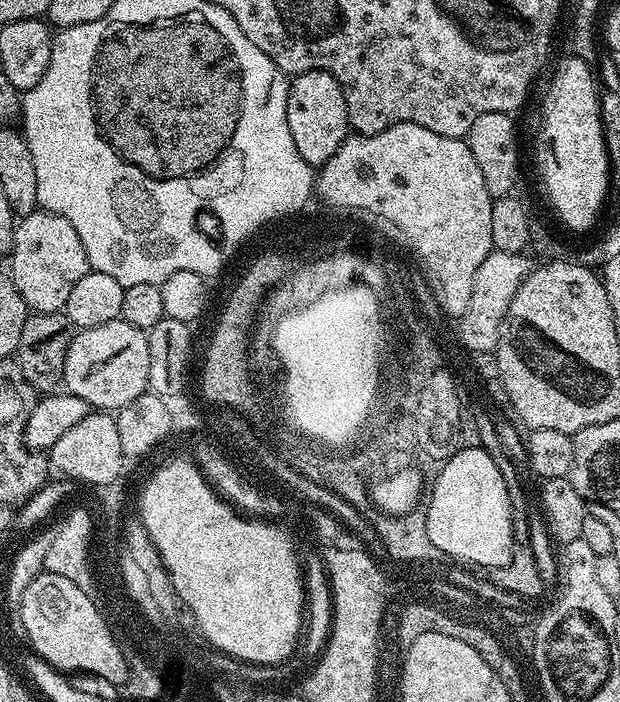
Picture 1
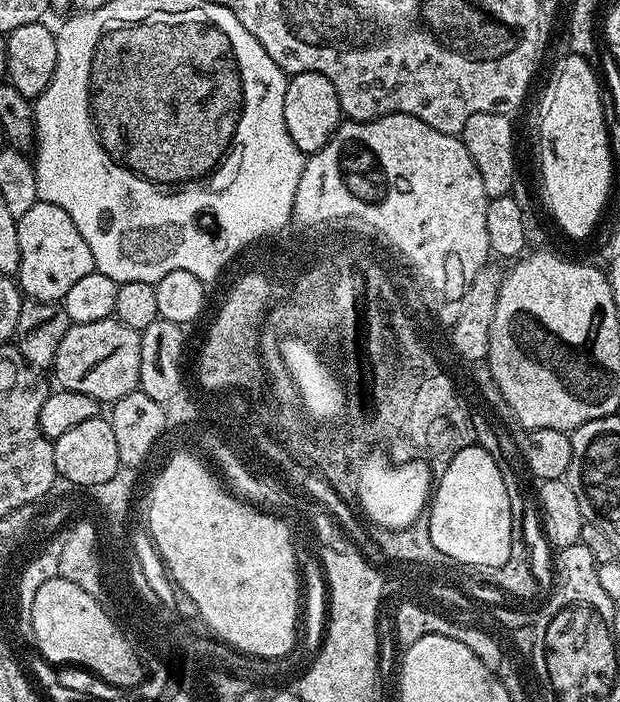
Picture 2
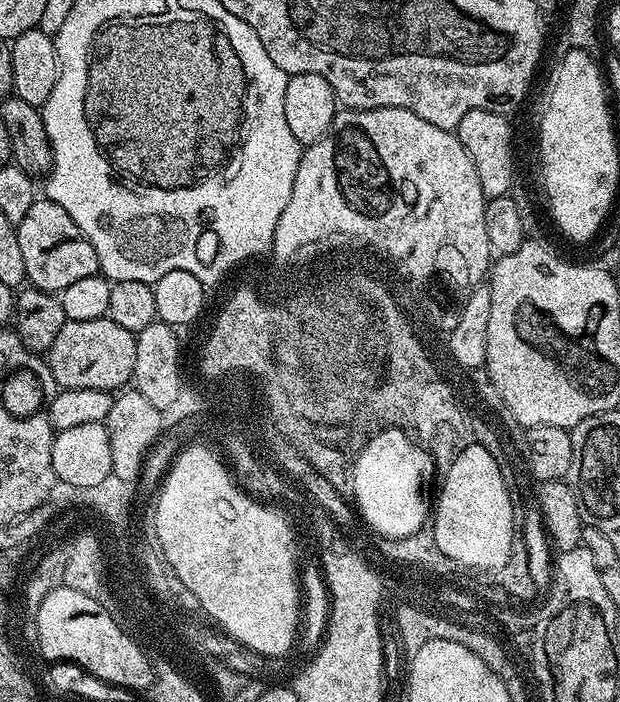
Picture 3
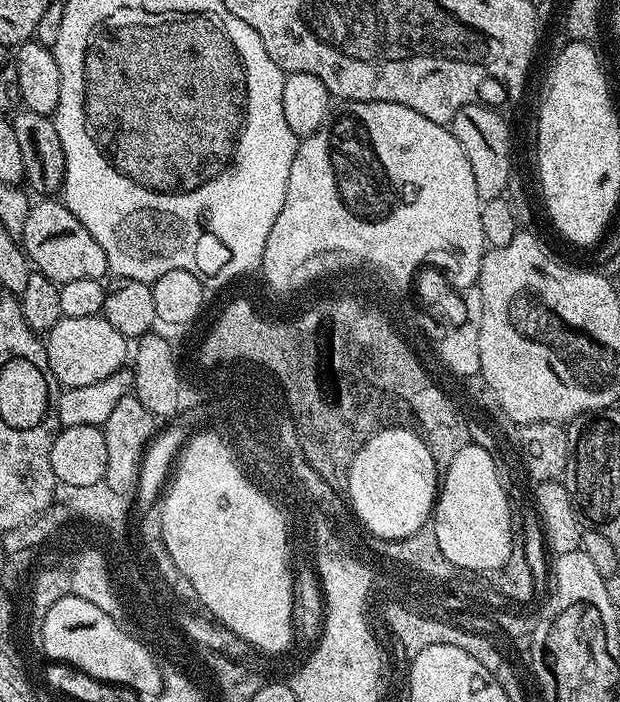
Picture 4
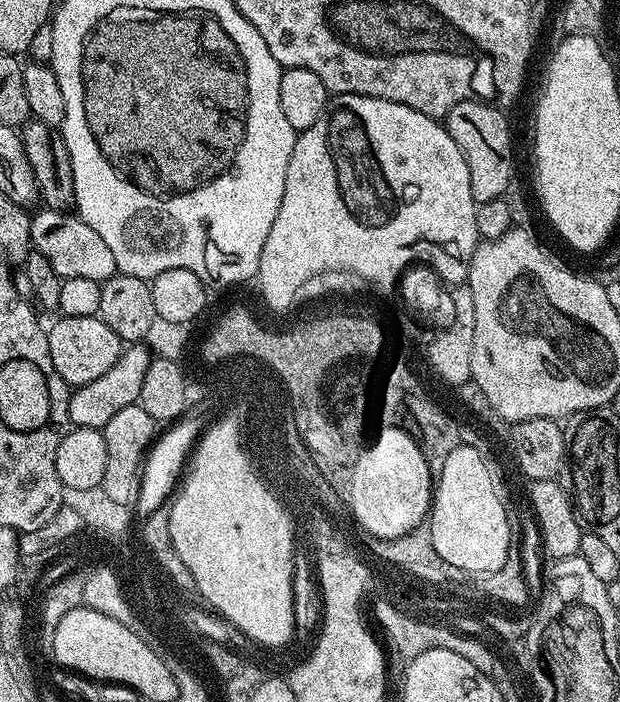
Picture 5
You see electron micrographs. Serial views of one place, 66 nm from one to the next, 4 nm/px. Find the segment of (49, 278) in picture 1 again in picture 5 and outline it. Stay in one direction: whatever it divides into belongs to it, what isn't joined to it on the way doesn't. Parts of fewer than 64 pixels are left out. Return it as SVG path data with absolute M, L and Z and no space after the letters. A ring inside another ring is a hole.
M40 210L40 213L35 213L32 216L31 247L42 254L42 258L50 262L54 274L62 278L94 278L103 282L117 275L114 254L110 254L106 242L102 242L102 237L71 211Z

